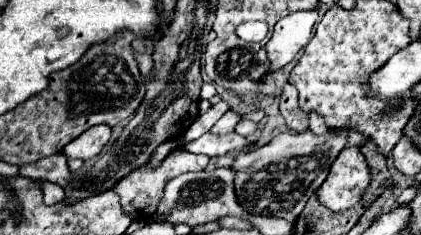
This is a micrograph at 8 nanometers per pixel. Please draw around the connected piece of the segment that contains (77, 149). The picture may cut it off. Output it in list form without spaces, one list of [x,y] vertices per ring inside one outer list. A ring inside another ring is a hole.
[[[107,124],[91,126],[81,136],[77,136],[71,144],[67,144],[67,148],[63,148],[63,154],[67,158],[89,160],[109,144],[109,138],[111,138],[111,128]]]

